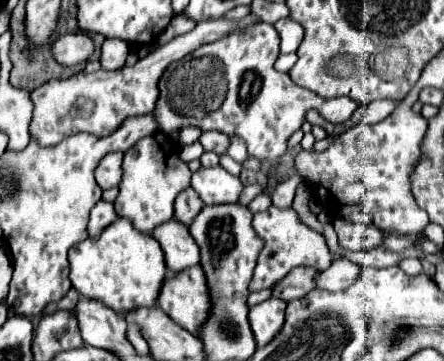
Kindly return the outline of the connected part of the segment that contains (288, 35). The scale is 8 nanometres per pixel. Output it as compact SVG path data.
M281 19L275 23L275 29L281 37L281 53L295 53L303 41L303 27L295 21Z

